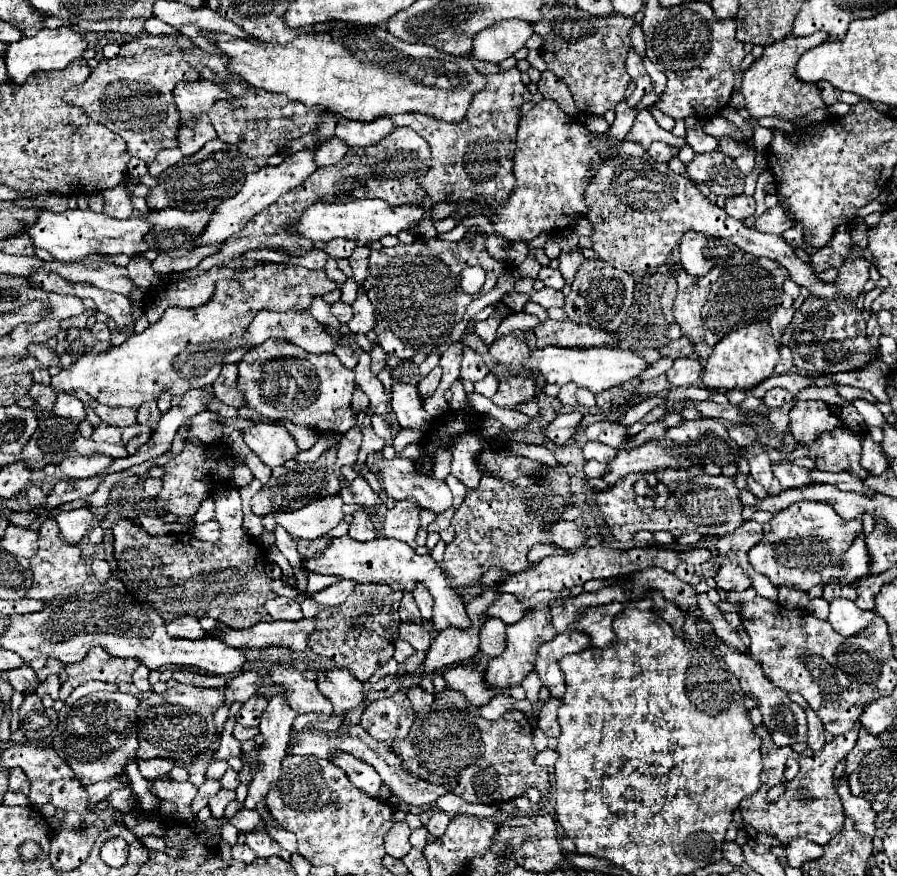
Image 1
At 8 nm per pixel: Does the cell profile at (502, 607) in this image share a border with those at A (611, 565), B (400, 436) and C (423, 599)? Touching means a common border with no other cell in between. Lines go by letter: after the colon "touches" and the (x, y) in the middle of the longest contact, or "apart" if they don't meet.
A: touches (508, 592)
B: apart
C: apart

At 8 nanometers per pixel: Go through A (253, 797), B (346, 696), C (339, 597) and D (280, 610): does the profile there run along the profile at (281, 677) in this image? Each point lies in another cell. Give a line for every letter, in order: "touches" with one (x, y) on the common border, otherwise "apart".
A: touches (289, 703)
B: touches (325, 696)
C: apart
D: apart

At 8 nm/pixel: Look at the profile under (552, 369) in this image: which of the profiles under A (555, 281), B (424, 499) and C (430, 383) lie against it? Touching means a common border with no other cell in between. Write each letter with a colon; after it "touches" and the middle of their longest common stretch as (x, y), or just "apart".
A: apart
B: apart
C: apart

